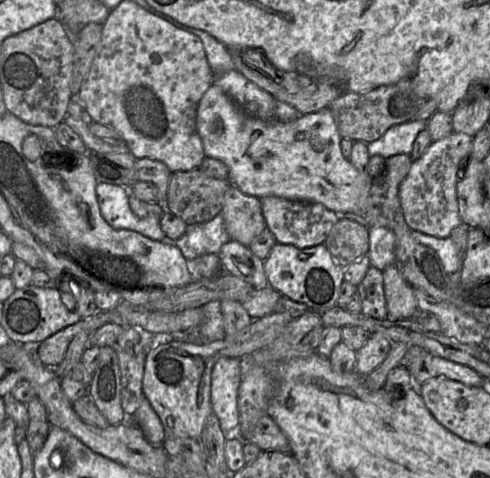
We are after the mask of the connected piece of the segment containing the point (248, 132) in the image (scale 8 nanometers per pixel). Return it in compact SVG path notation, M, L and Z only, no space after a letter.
M212 84L199 102L196 129L206 157L224 162L229 170L228 180L243 194L257 198L277 196L287 200L319 203L335 213L350 212L364 218L373 178L361 174L342 155L342 137L330 109L300 115L291 122L263 121L246 115L228 94Z

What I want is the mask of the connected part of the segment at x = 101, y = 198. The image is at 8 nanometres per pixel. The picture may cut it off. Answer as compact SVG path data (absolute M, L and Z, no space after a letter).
M97 183L96 196L103 219L114 229L126 229L139 232L140 234L158 241L164 241L165 233L162 231L159 222L152 218L139 218L130 208L129 189L115 184Z

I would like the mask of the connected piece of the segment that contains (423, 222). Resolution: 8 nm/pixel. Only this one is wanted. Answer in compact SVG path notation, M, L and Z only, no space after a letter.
M452 132L438 141L433 141L419 159L412 161L409 173L399 187L403 215L412 230L437 238L447 238L451 231L463 222L459 215L456 192L457 174L470 159L472 145L472 136Z

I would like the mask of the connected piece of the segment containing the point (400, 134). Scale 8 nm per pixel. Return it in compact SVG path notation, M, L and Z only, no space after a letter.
M409 120L401 124L390 127L381 137L367 144L369 155L380 155L387 159L397 154L410 155L413 143L419 132L427 127L426 120Z

